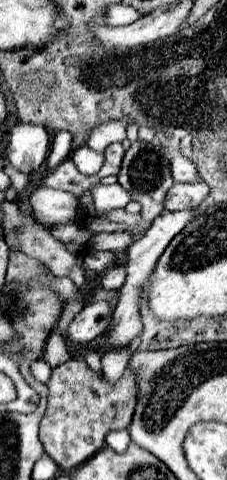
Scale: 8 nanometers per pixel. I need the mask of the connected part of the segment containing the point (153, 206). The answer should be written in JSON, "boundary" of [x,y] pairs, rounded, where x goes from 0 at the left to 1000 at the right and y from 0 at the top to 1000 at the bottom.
{"boundary":[[[581,298],[581,306],[555,315],[546,323],[546,335],[537,335],[537,352],[520,360],[520,381],[573,402],[581,419],[608,419],[626,427],[626,456],[608,469],[546,469],[546,465],[493,465],[476,460],[467,452],[423,452],[396,469],[388,469],[388,481],[396,485],[441,485],[441,481],[467,481],[467,485],[502,485],[502,481],[564,481],[581,490],[608,490],[608,485],[634,485],[670,460],[722,440],[722,410],[731,410],[731,398],[758,390],[758,365],[749,365],[749,348],[740,348],[740,327],[705,315],[705,306],[678,306],[661,298]]]}

